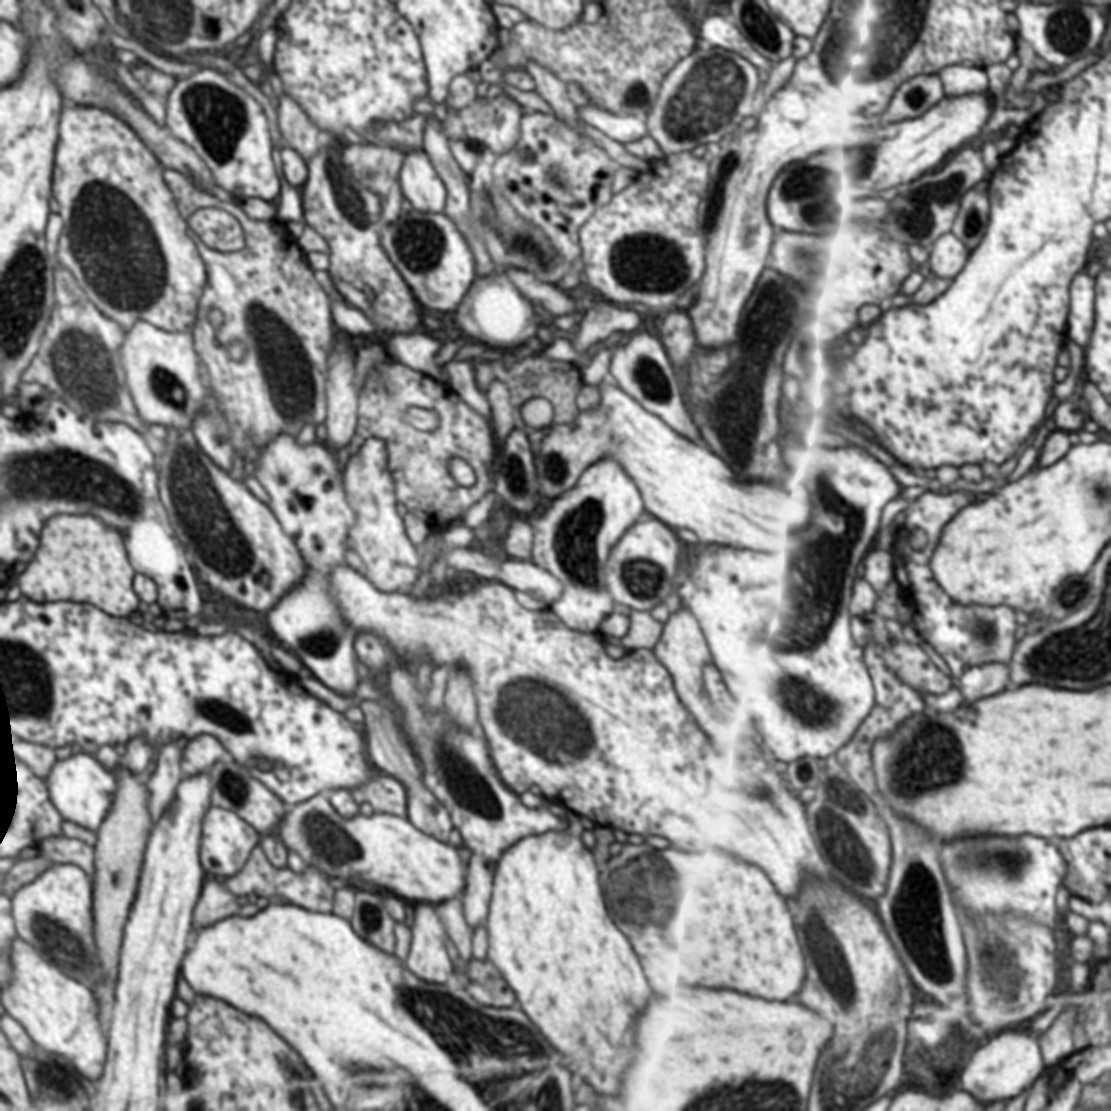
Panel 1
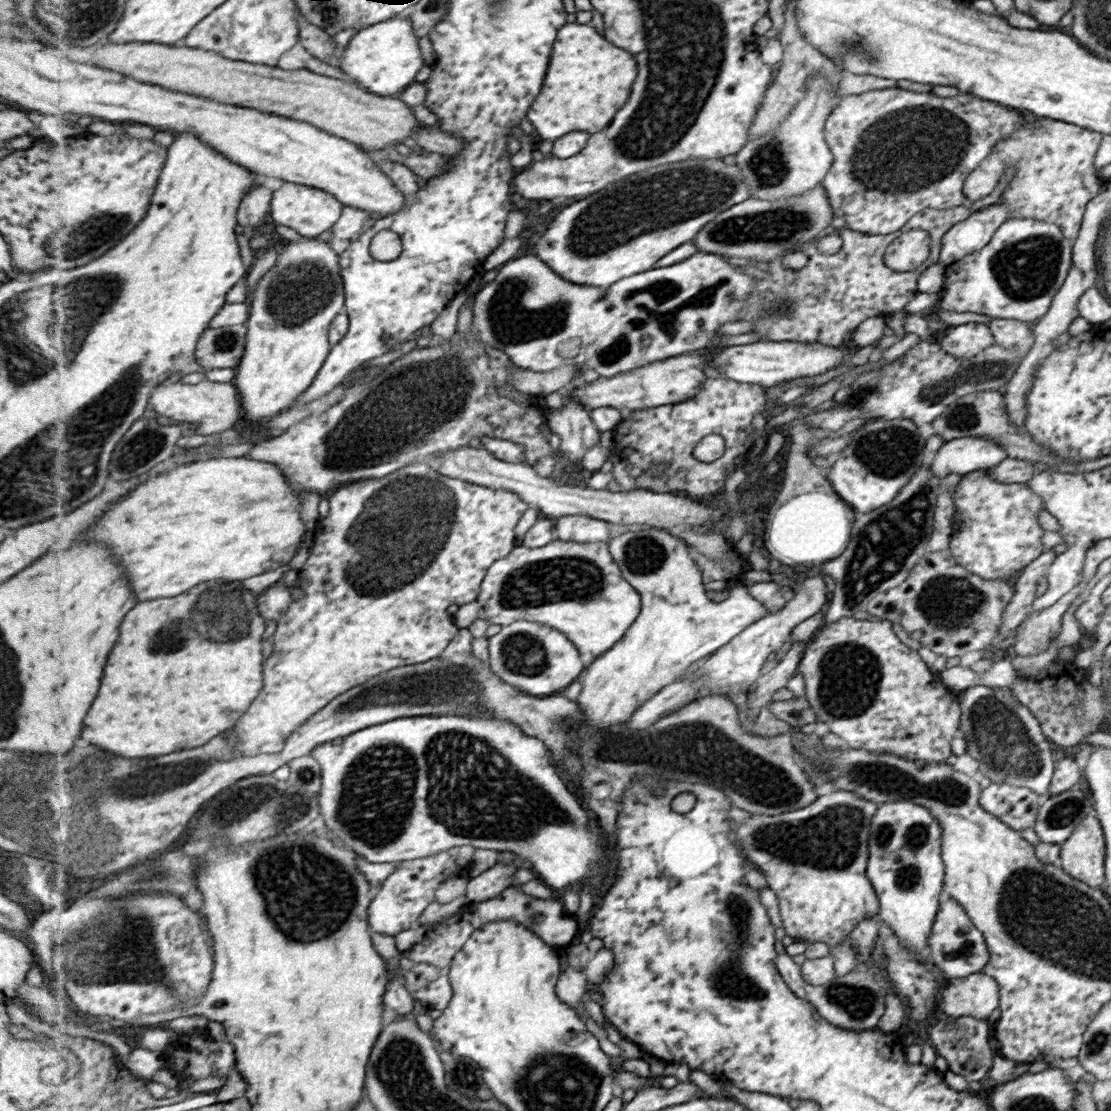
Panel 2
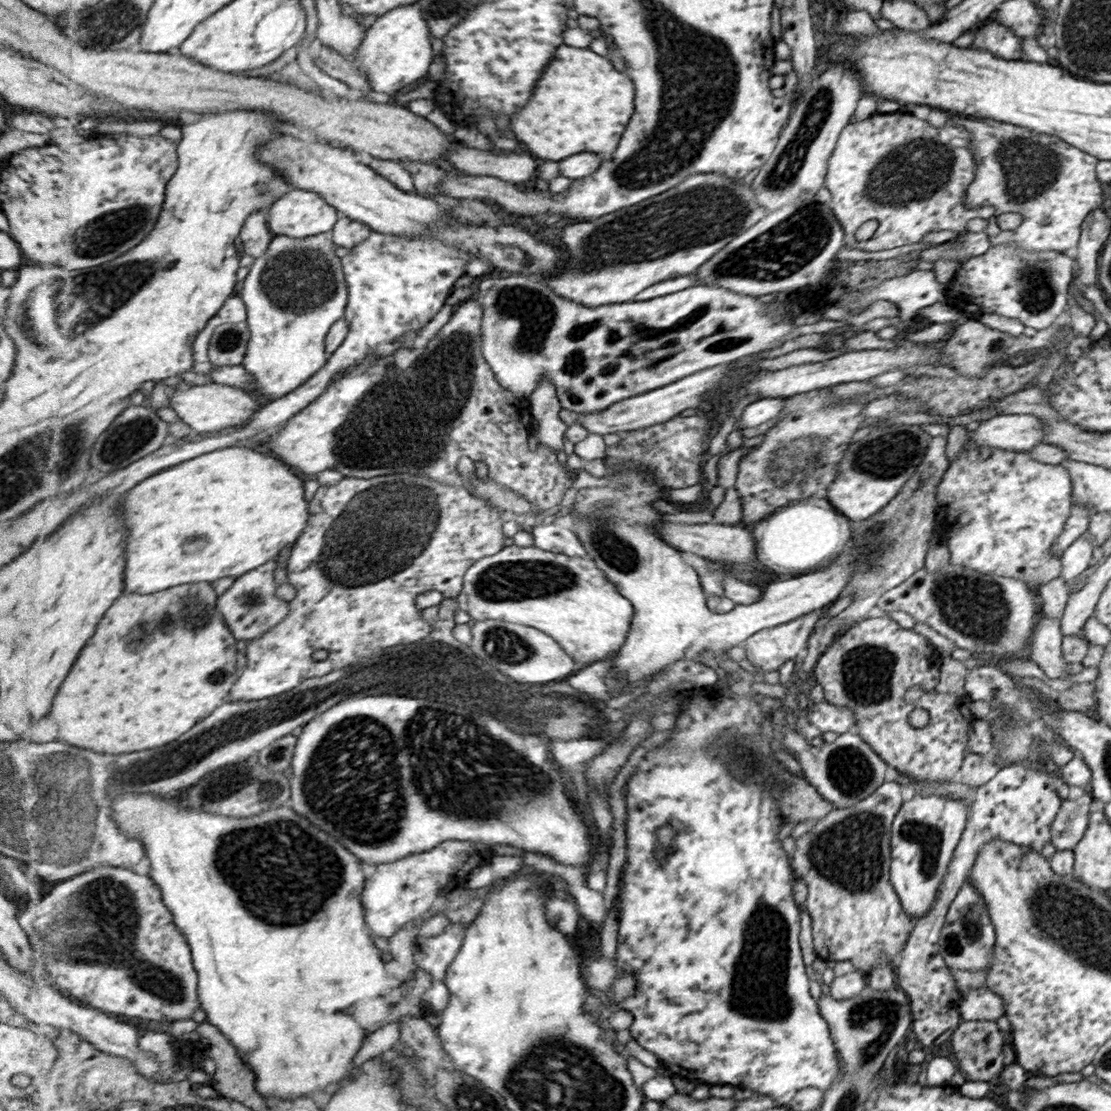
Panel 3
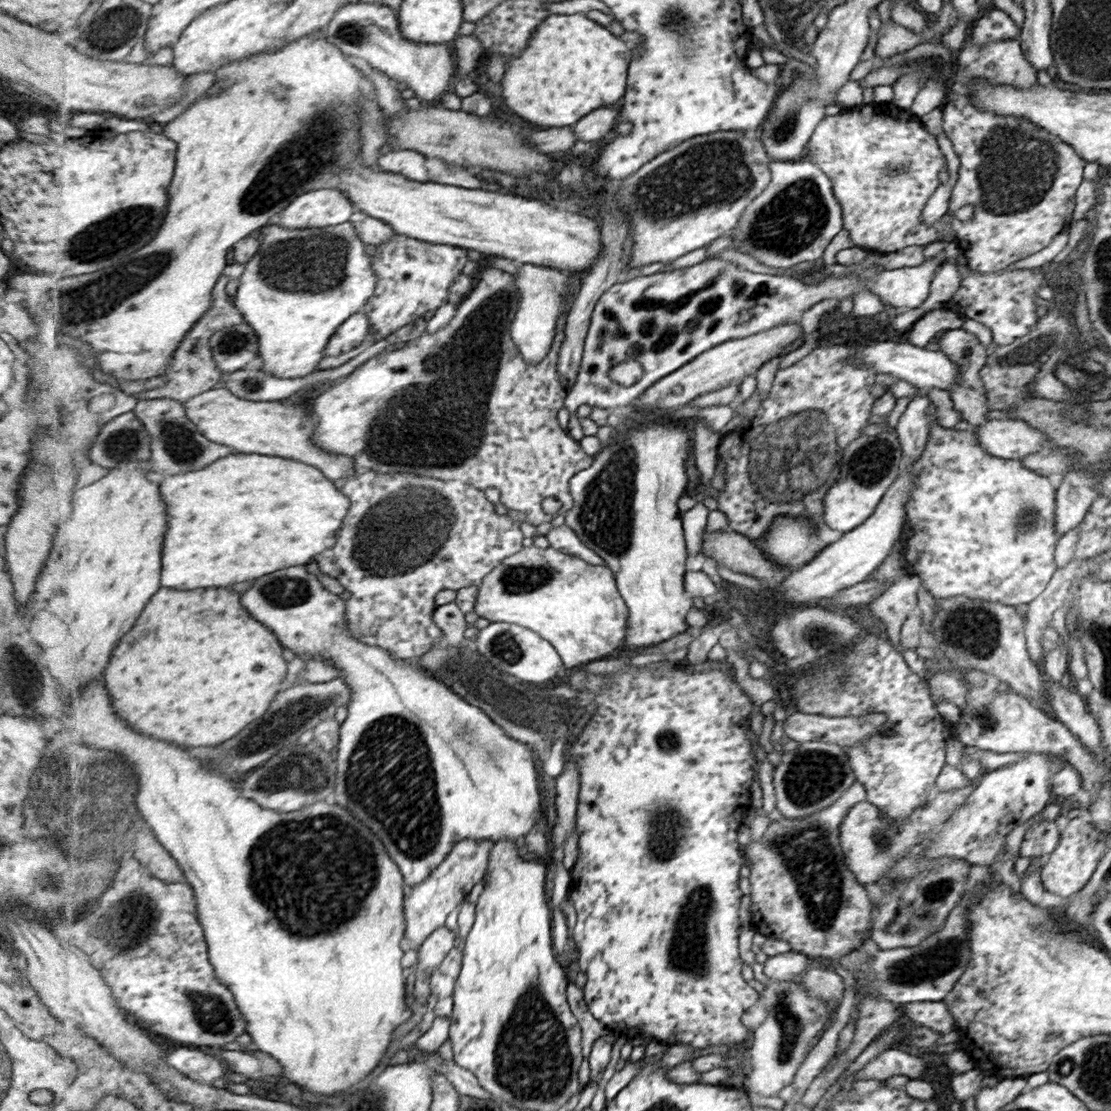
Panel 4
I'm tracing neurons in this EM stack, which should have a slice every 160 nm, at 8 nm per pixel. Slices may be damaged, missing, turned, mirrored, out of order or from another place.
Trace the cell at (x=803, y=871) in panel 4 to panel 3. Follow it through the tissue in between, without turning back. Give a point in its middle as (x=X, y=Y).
(x=846, y=863)

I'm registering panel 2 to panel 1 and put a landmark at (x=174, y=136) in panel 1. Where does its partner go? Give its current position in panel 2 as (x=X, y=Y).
(x=1015, y=216)

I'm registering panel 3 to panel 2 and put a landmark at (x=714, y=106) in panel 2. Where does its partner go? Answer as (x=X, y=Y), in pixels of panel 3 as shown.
(x=726, y=142)

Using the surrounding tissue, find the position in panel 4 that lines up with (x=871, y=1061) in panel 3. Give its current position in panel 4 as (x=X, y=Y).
(x=805, y=1034)

